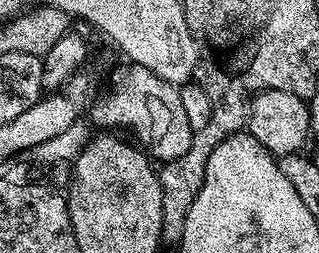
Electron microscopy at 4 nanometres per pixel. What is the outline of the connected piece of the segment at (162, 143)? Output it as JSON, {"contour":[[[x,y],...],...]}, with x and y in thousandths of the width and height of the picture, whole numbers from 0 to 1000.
{"contour":[[[401,249],[389,265],[364,265],[351,281],[351,300],[339,312],[339,364],[304,387],[282,427],[282,458],[304,486],[313,510],[376,510],[392,502],[401,518],[417,518],[423,561],[442,585],[458,589],[461,609],[489,636],[524,636],[571,621],[583,589],[596,589],[596,557],[608,522],[596,510],[596,478],[583,478],[583,443],[571,435],[571,383],[561,356],[542,332],[508,320],[470,273],[436,265],[426,249]]]}

